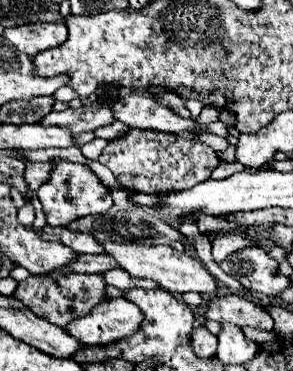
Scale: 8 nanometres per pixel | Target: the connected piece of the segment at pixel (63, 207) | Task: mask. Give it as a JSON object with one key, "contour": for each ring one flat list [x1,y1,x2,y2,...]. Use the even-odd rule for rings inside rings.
{"contour":[[52,161,52,163,54,163,54,171,50,179,38,189,38,197,44,207,48,225,66,227,80,217,98,215,112,207,110,191,100,183,100,179,86,165,78,165,70,161]]}

